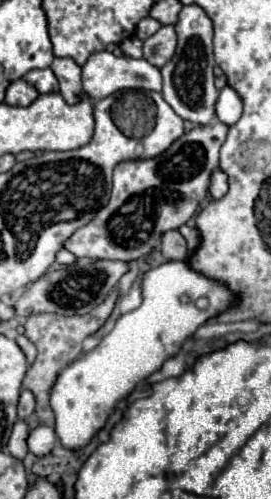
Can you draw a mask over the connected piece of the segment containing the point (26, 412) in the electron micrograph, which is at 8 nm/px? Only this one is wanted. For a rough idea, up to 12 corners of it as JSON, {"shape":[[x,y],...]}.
{"shape":[[21,391],[17,405],[19,419],[27,419],[35,411],[31,391]]}

